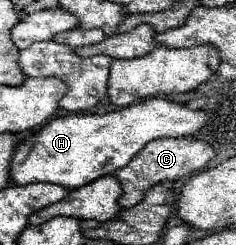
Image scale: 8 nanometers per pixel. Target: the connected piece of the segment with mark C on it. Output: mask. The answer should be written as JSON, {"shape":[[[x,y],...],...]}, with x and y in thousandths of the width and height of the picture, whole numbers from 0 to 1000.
{"shape":[[[809,559],[792,567],[657,567],[640,584],[623,584],[564,649],[538,682],[487,698],[496,739],[513,747],[513,804],[504,804],[504,837],[513,845],[564,845],[581,837],[614,780],[640,771],[665,747],[691,739],[750,739],[784,714],[818,714],[835,698],[852,698],[894,649],[911,641],[911,616],[894,608],[894,592],[860,584],[860,576],[826,576]]]}

